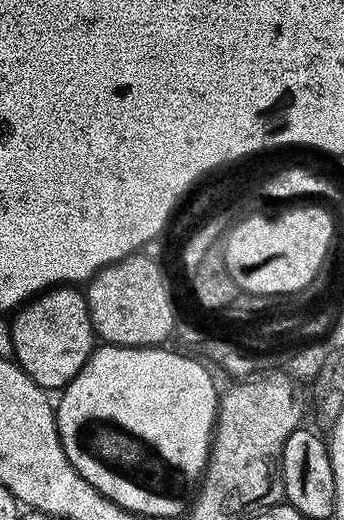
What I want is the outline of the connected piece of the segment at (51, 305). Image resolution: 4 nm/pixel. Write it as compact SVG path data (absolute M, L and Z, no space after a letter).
M52 289L36 298L26 309L20 310L18 315L21 322L27 323L27 327L17 331L18 338L22 340L21 351L27 354L18 356L19 366L44 389L66 387L83 368L93 350L91 314L87 311L84 292L79 289Z

